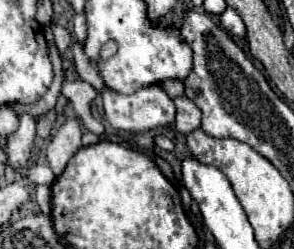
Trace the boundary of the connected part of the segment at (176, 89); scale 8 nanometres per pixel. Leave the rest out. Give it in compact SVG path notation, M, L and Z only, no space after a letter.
M162 80L160 82L160 88L170 96L170 98L176 98L176 96L182 96L184 94L184 84L180 80Z

